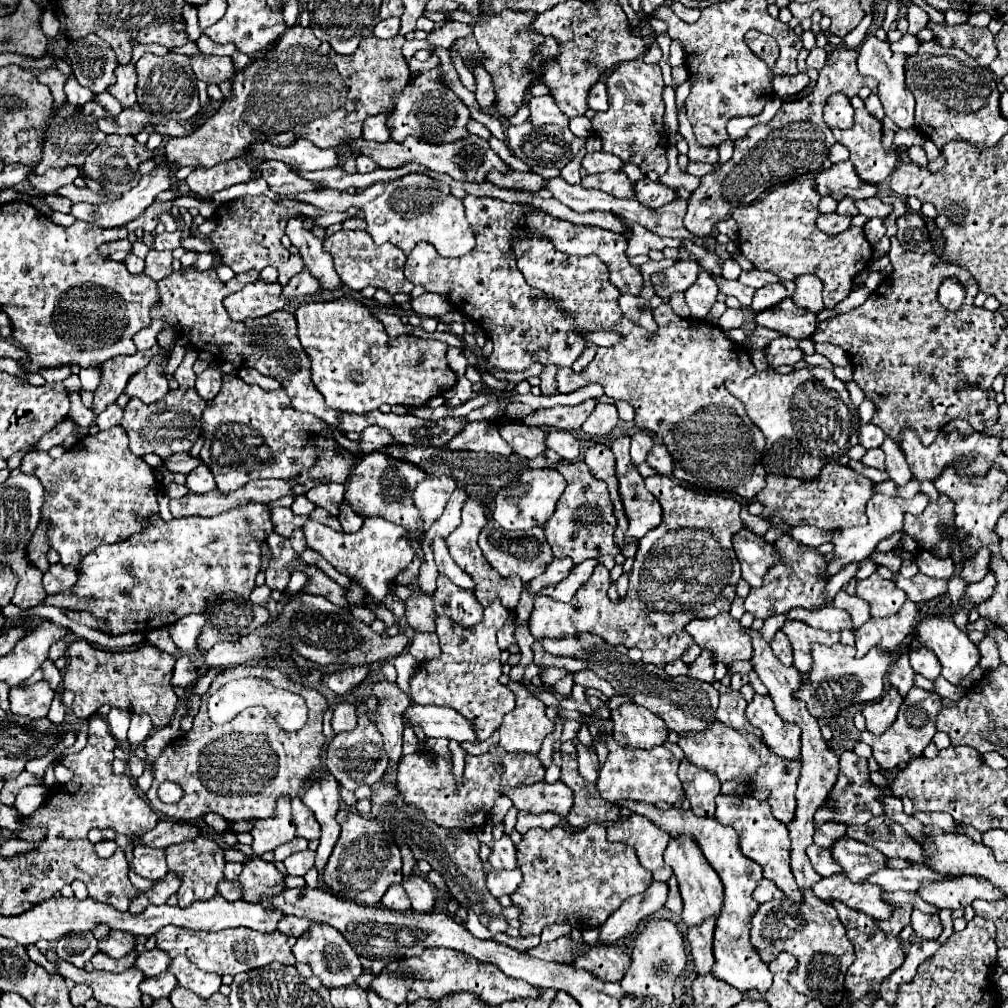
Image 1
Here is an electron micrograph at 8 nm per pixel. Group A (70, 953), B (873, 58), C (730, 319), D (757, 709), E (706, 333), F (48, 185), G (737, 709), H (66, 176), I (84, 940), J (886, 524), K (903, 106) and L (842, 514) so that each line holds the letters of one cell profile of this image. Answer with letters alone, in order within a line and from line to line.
A I
B K
C
D
E
F H
G
J
L

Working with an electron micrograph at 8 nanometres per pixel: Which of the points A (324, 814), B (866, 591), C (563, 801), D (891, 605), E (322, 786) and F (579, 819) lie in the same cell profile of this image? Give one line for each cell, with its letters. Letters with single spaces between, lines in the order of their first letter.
A E
B D
C
F

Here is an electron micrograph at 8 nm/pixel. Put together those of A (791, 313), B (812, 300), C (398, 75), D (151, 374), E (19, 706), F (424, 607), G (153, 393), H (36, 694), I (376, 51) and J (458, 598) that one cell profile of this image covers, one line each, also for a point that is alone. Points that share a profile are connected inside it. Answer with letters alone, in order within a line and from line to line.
A
B
C I
D G
E H
F
J

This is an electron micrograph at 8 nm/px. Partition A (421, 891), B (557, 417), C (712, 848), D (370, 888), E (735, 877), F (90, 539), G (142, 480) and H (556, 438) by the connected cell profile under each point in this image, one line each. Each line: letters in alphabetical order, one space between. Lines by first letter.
A
B
C E
D
F G
H

